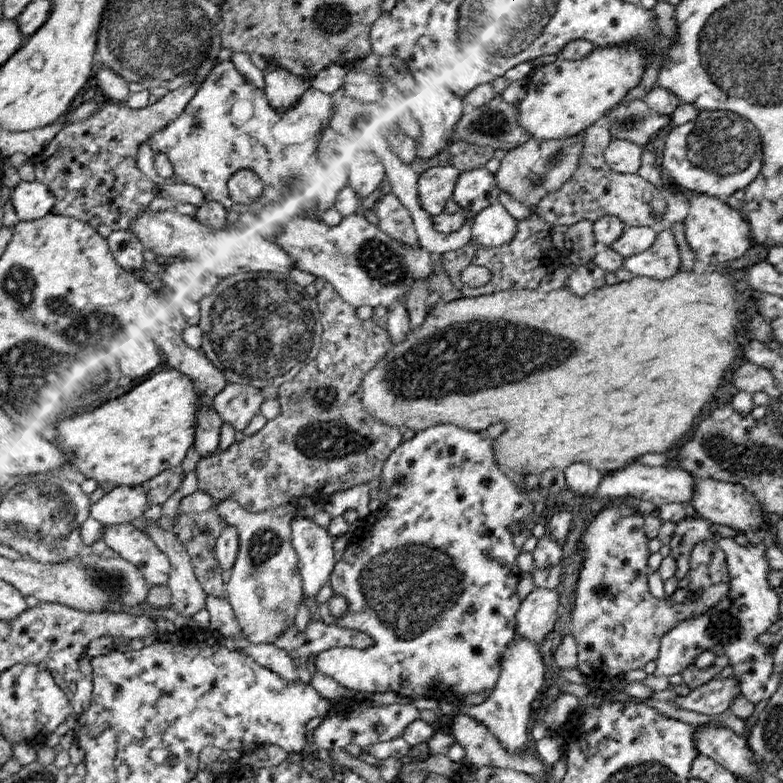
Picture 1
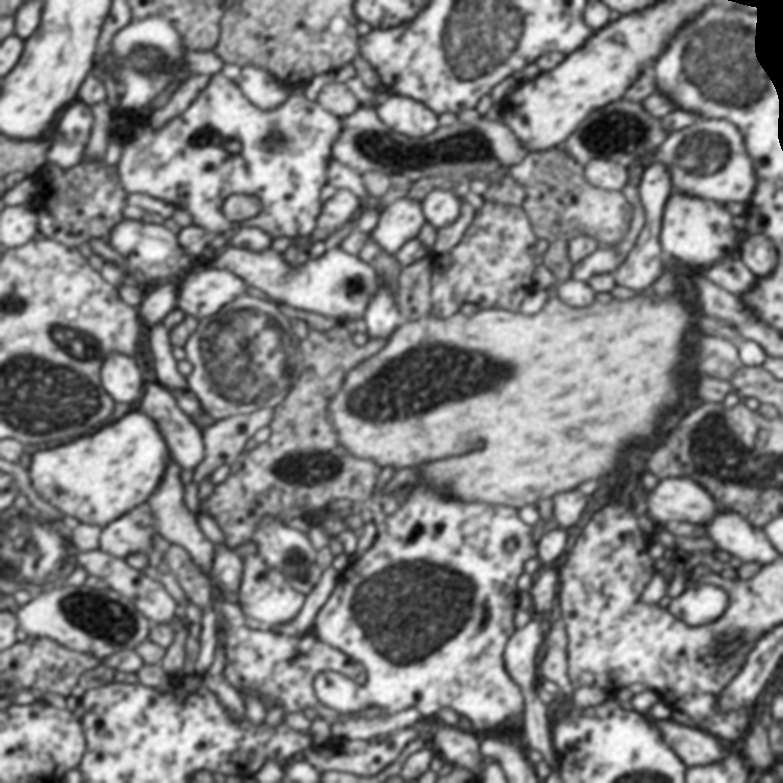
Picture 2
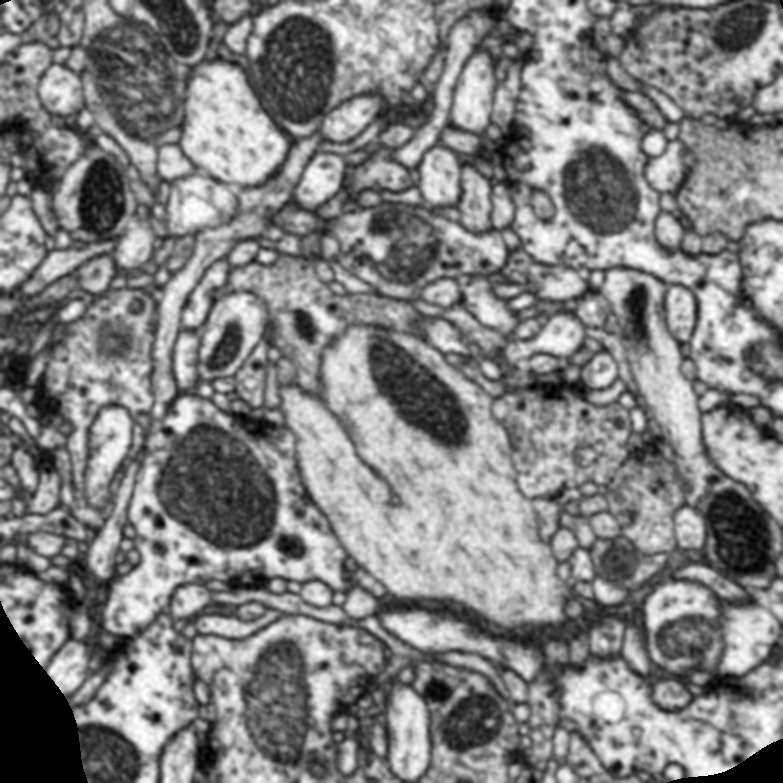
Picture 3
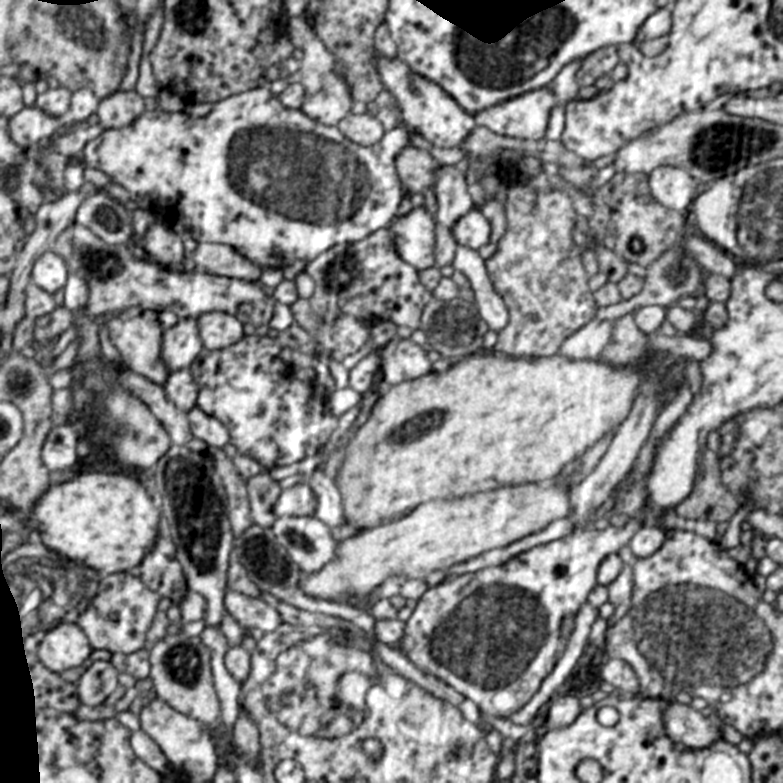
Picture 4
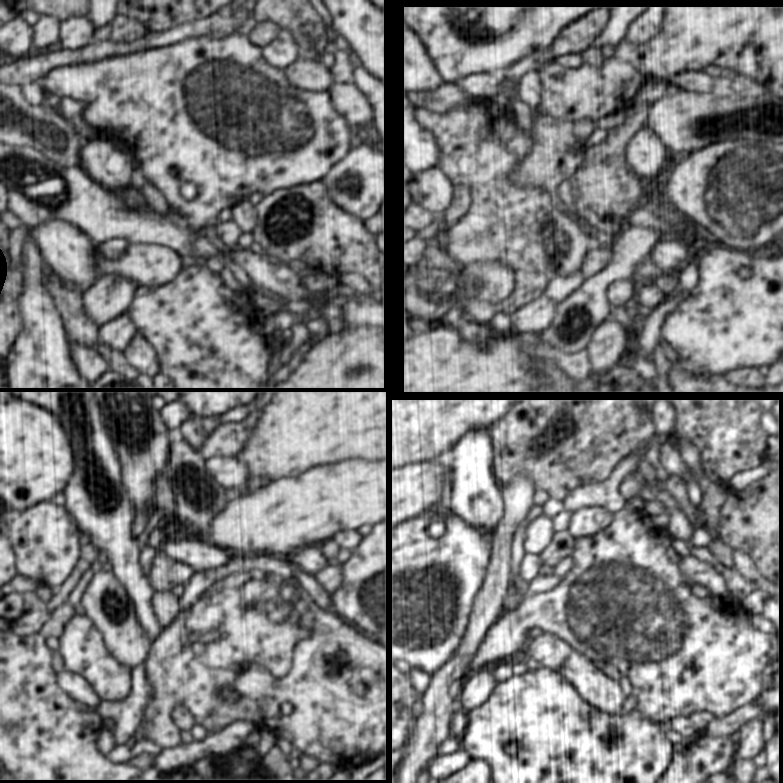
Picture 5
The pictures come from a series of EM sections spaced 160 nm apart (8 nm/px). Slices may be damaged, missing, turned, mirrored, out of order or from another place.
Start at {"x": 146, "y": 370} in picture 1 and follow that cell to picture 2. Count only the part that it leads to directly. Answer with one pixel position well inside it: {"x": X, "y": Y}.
{"x": 124, "y": 383}

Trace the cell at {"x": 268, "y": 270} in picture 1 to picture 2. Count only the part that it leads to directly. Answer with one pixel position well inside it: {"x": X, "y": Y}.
{"x": 203, "y": 294}

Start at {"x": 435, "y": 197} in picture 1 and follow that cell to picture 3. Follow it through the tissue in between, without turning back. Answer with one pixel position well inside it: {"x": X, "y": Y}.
{"x": 563, "y": 337}

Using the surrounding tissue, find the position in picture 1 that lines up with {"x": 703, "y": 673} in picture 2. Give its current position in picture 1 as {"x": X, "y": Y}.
{"x": 708, "y": 661}

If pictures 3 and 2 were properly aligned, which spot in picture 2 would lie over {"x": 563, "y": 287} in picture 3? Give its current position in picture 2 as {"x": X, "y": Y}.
{"x": 341, "y": 213}

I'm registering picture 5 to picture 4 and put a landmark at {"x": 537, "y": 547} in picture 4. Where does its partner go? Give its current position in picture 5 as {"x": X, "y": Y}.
{"x": 472, "y": 514}

